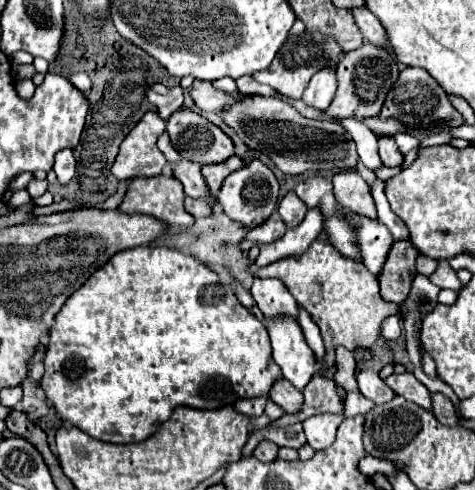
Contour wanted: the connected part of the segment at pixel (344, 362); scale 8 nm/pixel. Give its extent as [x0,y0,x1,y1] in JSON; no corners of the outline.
[335,346,358,392]

